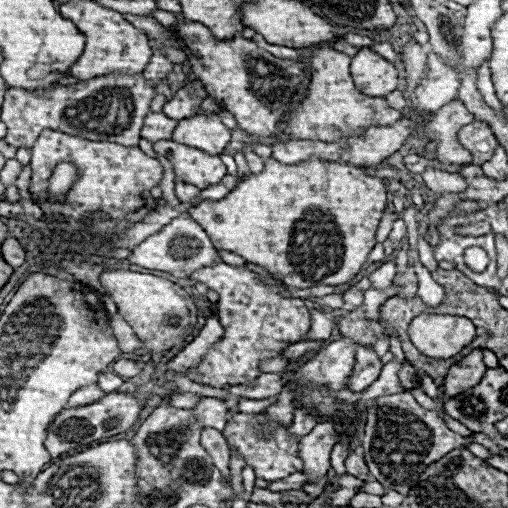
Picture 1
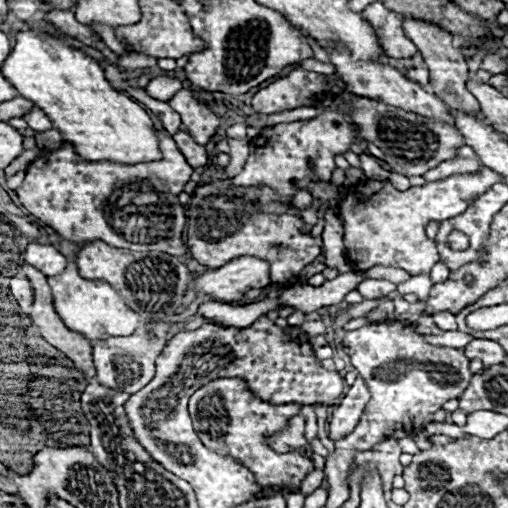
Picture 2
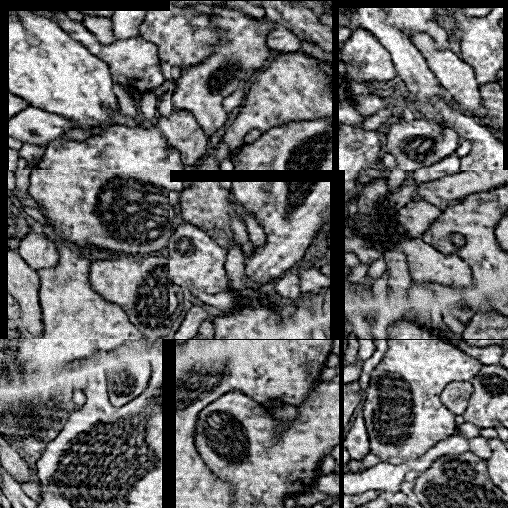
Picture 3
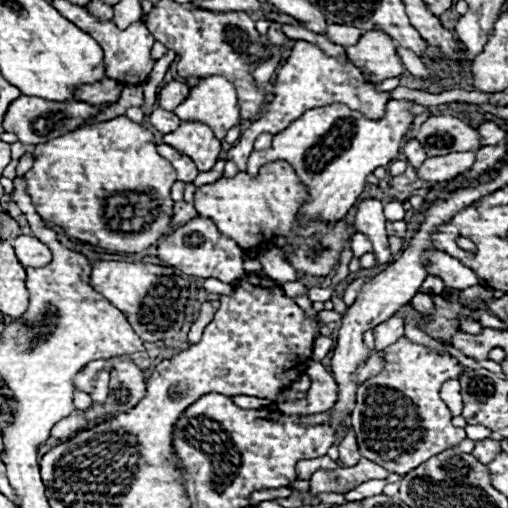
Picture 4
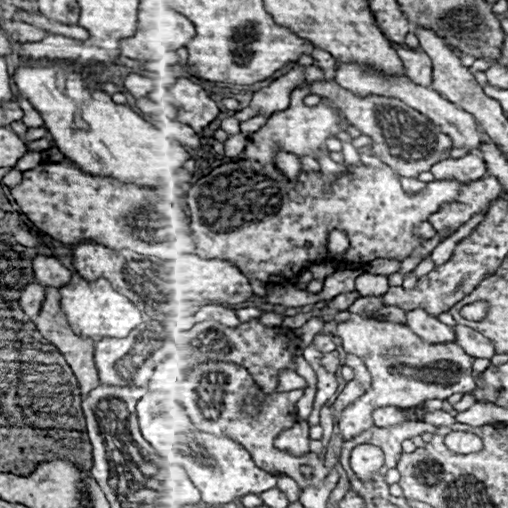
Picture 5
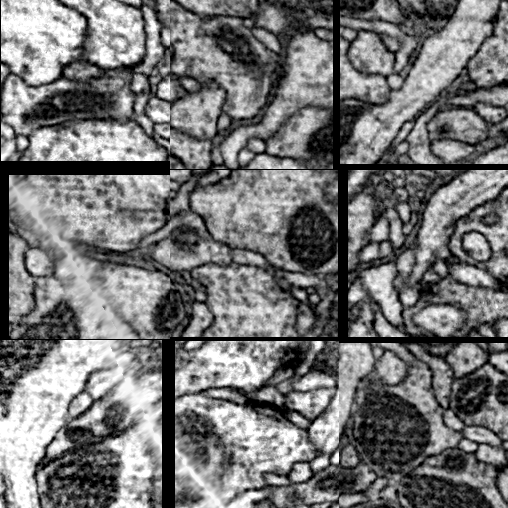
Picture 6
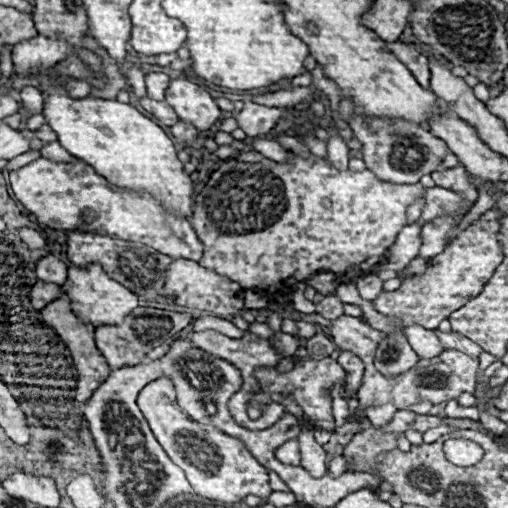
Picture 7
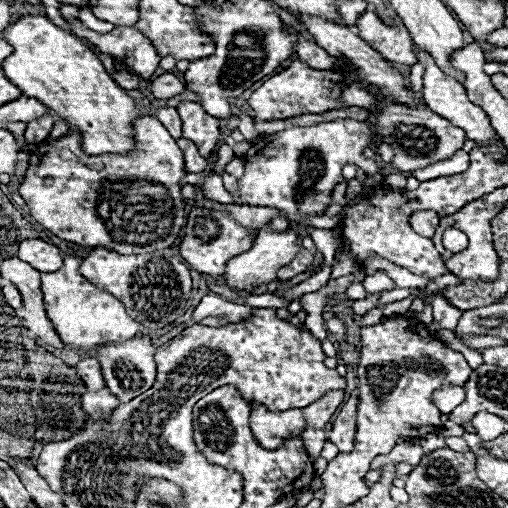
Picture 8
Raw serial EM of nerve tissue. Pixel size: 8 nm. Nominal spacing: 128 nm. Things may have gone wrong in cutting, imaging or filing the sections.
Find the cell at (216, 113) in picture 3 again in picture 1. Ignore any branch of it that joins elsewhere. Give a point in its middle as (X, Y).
(203, 133)

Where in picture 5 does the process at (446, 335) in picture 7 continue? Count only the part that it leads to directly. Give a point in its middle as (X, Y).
(473, 342)

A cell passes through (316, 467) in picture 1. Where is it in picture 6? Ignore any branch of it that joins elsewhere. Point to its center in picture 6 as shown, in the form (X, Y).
(355, 360)

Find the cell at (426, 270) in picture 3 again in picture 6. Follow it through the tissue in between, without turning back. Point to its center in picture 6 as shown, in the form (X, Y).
(473, 277)

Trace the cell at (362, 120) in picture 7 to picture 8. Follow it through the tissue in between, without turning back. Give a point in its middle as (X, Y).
(418, 136)

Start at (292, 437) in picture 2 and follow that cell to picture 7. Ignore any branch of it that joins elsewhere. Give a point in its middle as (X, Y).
(290, 453)

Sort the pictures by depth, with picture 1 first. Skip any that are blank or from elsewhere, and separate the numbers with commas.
1, 6, 4, 3, 8, 2, 5, 7

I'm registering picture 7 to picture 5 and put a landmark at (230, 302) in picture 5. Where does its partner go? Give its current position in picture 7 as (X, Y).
(230, 309)

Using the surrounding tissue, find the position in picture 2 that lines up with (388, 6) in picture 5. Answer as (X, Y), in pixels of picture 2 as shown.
(388, 13)

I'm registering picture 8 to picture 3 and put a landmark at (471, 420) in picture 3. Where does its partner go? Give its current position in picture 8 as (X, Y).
(461, 420)

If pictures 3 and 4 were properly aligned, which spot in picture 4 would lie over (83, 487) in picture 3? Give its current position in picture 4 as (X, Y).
(85, 488)

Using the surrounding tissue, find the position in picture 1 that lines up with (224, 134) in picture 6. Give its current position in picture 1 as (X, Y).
(234, 140)

